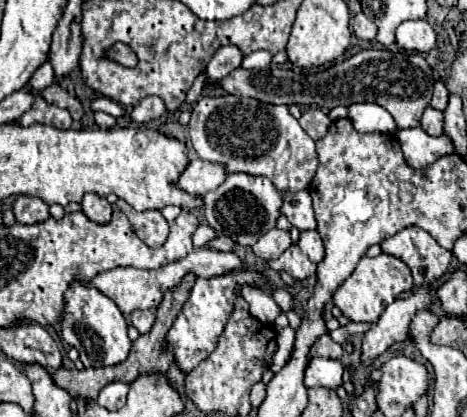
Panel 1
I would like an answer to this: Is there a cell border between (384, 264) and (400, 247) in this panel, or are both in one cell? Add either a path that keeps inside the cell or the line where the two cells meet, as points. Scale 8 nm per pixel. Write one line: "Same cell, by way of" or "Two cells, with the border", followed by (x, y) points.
Two cells, with the border (383, 253), (400, 258), (410, 268), (414, 288)

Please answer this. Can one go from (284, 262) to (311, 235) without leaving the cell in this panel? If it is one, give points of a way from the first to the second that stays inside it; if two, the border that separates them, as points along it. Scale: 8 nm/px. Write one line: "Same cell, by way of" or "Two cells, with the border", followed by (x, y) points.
Two cells, with the border (297, 244), (300, 247), (300, 250), (302, 250), (302, 252), (306, 256), (308, 256), (308, 258), (312, 262), (315, 262), (317, 265)

